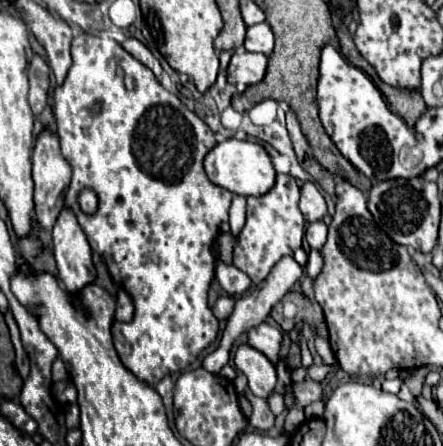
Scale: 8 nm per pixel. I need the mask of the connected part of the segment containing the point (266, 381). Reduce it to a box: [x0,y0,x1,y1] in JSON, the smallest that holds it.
[235,344,277,398]

